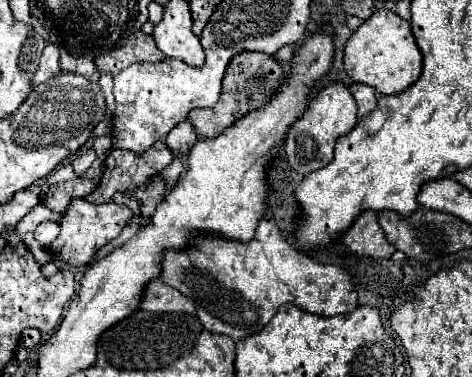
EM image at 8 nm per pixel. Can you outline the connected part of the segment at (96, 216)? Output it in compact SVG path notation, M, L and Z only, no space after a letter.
M73 200L69 208L65 210L65 216L61 220L61 234L55 238L55 242L49 246L51 254L69 266L87 266L91 258L97 254L99 248L103 248L107 242L117 238L123 230L123 226L133 218L131 208L125 204L89 204L87 200Z

